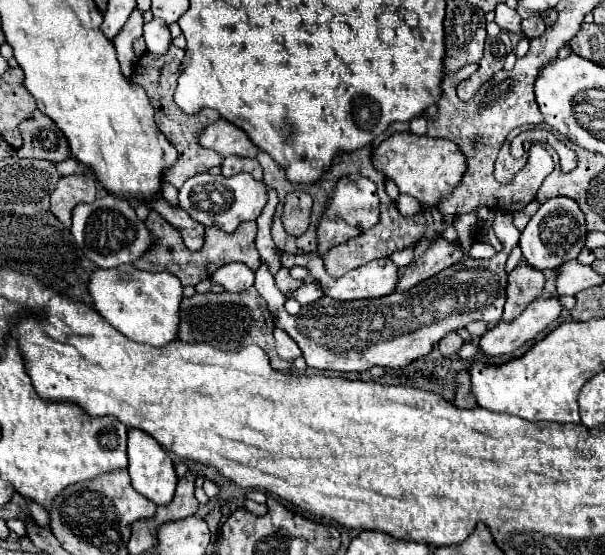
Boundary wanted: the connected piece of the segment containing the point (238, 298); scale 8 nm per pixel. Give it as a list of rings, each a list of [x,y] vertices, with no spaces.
[[[250,287],[248,291],[242,291],[242,293],[228,293],[228,291],[224,291],[224,293],[210,291],[204,295],[196,293],[192,297],[184,297],[180,303],[178,337],[182,341],[188,341],[188,343],[204,341],[204,343],[210,343],[224,351],[234,351],[248,343],[256,343],[270,357],[272,369],[290,371],[292,363],[286,363],[276,355],[272,331],[274,331],[272,313],[268,311],[266,301],[258,295],[258,291],[254,287]]]

